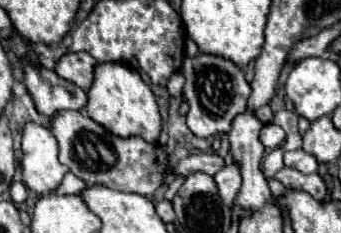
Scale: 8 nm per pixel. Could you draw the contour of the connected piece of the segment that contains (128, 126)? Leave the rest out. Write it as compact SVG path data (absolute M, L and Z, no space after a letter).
M105 62L95 68L95 80L91 90L87 92L87 114L99 122L105 130L119 138L139 136L145 142L157 142L161 134L161 114L155 102L151 88L141 80L139 72L133 72L127 64L119 62Z

